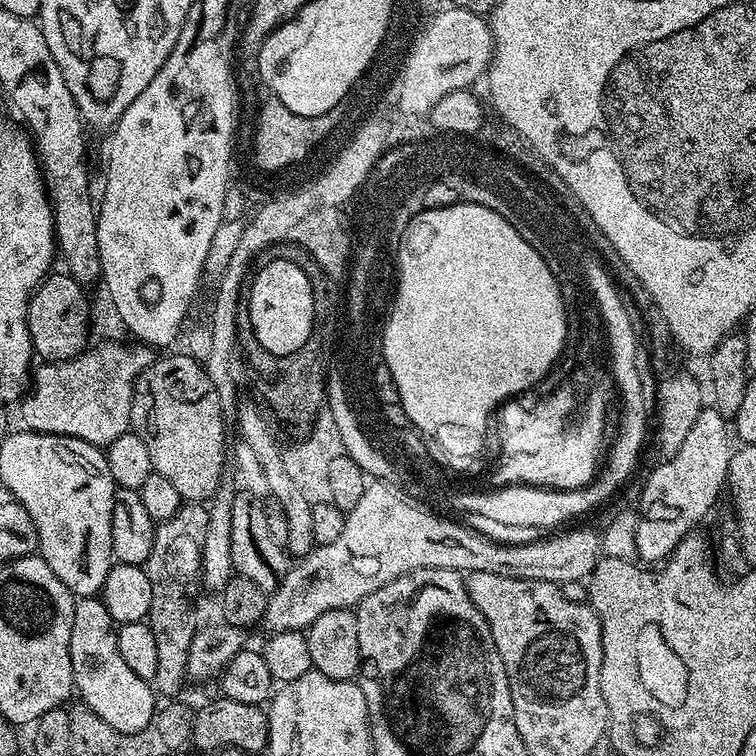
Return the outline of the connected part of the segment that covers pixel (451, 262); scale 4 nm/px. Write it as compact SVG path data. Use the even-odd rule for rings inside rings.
M456 203L443 208L427 208L424 212L414 216L405 227L398 239L400 249L396 252L396 264L400 267L400 281L396 284L396 301L391 302L390 308L394 312L392 326L386 330L388 354L392 364L394 382L398 386L398 394L404 405L405 413L411 420L411 425L420 429L424 436L429 432L432 435L428 440L435 438L446 442L447 448L454 450L470 450L476 457L483 453L484 448L484 420L493 419L492 404L501 403L503 398L516 398L527 393L552 367L564 348L564 339L568 336L569 313L565 309L563 298L560 296L559 284L555 281L550 267L539 256L538 252L506 220L494 210L476 204Z

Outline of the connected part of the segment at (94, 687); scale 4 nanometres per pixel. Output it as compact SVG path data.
M81 599L74 610L74 626L70 626L70 666L75 695L121 737L126 737L151 722L158 707L158 696L153 685L138 678L138 674L126 666L122 654L118 654L117 627L103 599Z

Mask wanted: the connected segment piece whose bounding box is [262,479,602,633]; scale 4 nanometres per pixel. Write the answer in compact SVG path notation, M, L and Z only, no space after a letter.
M373 479L365 483L358 506L354 506L354 510L346 514L346 526L342 526L342 535L335 542L319 545L309 556L293 563L276 591L269 595L266 614L262 621L263 627L268 627L269 633L304 632L312 625L314 618L322 618L322 614L326 614L328 610L355 609L357 604L374 594L374 590L386 586L406 572L413 572L419 568L449 568L461 574L502 574L502 578L526 578L562 585L575 580L587 581L597 560L602 556L601 533L591 532L588 528L569 527L526 545L504 545L475 532L464 522L455 524L454 521L443 520L432 512L435 511L421 506L417 501L405 496L398 486L388 484L385 480Z

